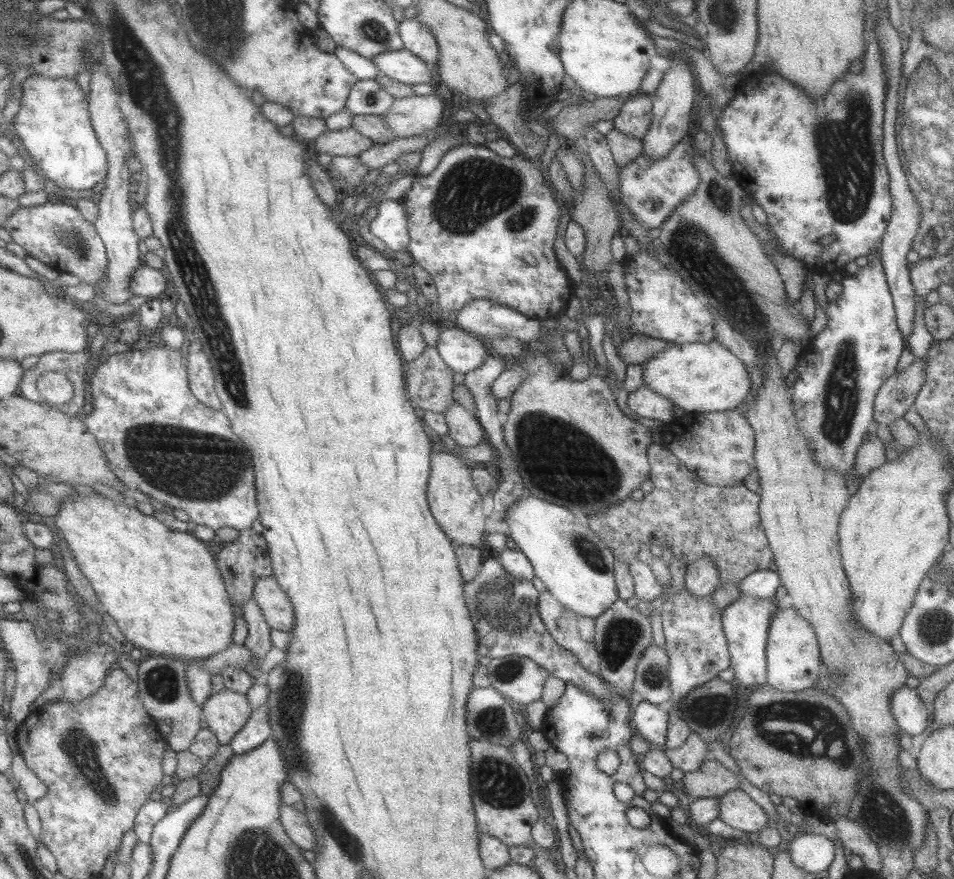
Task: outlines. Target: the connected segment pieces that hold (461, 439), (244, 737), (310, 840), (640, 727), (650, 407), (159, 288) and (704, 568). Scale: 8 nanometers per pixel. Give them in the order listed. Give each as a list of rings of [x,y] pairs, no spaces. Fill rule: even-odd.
[[[453,401],[445,413],[450,436],[457,444],[472,447],[487,440],[488,434],[481,421],[465,405]]]
[[[263,704],[255,710],[251,720],[239,734],[236,734],[229,745],[236,755],[249,753],[270,739],[273,733],[271,721],[269,721],[269,707]]]
[[[282,804],[282,822],[291,840],[303,850],[311,850],[317,846],[315,830],[309,823],[306,813],[297,810],[294,805]]]
[[[639,702],[633,710],[631,723],[634,724],[636,733],[644,740],[656,745],[662,751],[665,749],[668,728],[667,706]]]
[[[642,384],[635,390],[629,392],[626,399],[627,410],[632,412],[635,416],[641,418],[650,418],[651,420],[658,420],[664,425],[668,423],[673,417],[673,405],[670,400],[659,396],[649,386]]]
[[[143,264],[131,278],[131,291],[135,296],[144,296],[149,300],[155,297],[162,298],[163,292],[171,284],[171,278],[167,272]]]
[[[699,558],[686,566],[684,589],[693,598],[703,598],[718,586],[718,570],[708,558]]]

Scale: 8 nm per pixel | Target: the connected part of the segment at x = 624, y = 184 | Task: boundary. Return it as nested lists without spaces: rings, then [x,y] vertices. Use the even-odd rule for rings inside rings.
[[[679,141],[661,158],[648,158],[640,154],[629,164],[618,169],[620,193],[629,214],[649,230],[660,228],[677,206],[690,196],[698,185],[698,174],[692,165],[691,157],[697,154],[690,141]]]

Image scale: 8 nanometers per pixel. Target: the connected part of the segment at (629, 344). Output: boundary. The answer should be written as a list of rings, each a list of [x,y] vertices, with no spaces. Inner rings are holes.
[[[633,334],[629,339],[623,339],[621,346],[617,346],[615,351],[625,365],[642,365],[645,361],[655,358],[655,354],[663,352],[669,346],[673,346],[673,343],[650,338],[647,335]]]

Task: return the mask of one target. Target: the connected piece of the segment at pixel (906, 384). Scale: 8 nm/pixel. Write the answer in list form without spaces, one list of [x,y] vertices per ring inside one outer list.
[[[914,359],[901,373],[891,375],[883,382],[873,399],[872,420],[888,426],[911,408],[924,380],[924,360]]]

